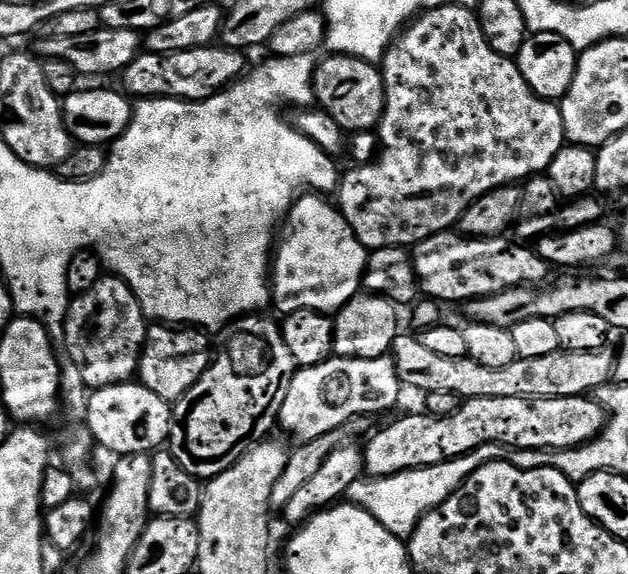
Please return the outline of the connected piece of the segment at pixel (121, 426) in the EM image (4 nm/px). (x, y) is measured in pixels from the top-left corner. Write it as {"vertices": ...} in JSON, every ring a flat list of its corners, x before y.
{"vertices":[[137,381,121,382,115,386,100,386,91,393,88,400,88,412,85,424,90,429,95,443,106,450,111,450,114,456,124,454,150,454,155,450,161,450,167,445,170,437,170,412,171,403,165,402,156,392,152,392]]}

